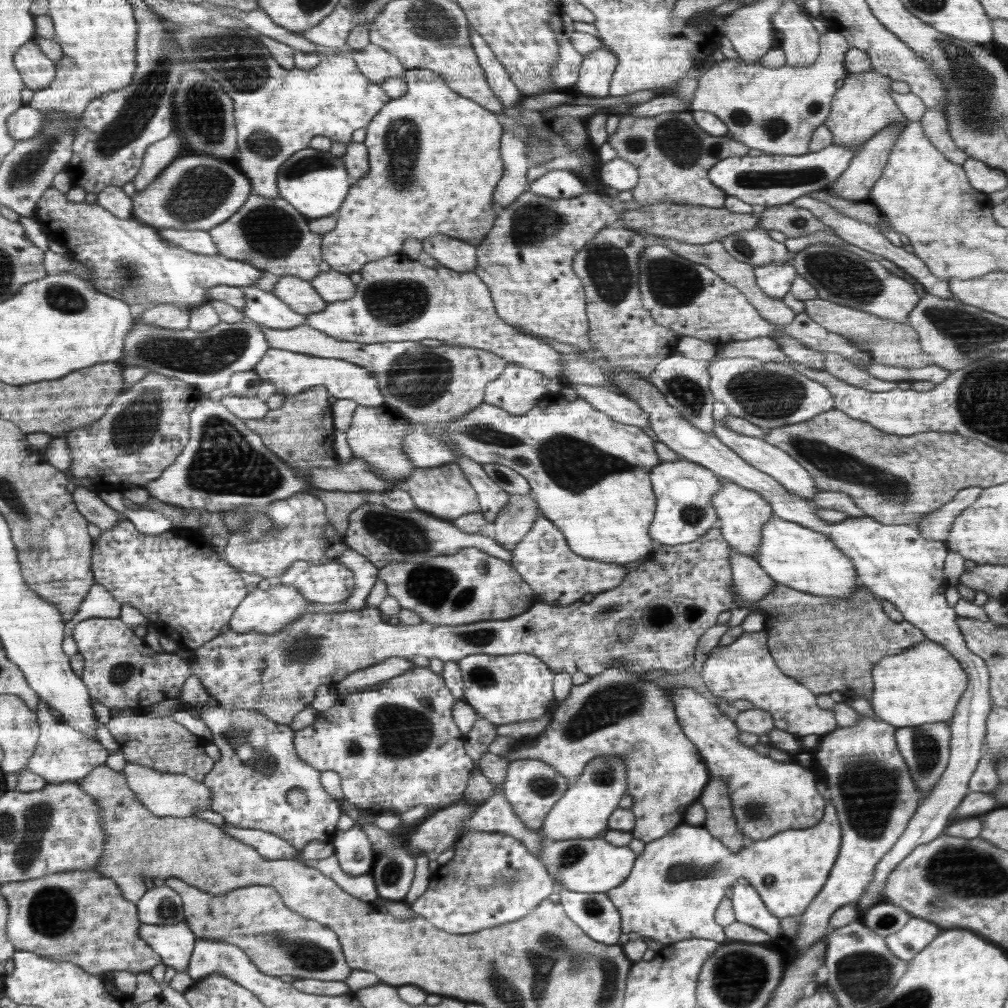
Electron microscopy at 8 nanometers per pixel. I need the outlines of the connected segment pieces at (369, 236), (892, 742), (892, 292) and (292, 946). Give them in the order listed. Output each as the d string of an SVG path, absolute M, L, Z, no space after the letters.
M407 69L402 75L407 84L406 94L403 94L400 98L390 99L390 102L387 102L380 109L380 112L366 127L366 136L363 143L366 145L369 156L369 171L349 189L348 197L342 204L341 209L336 213L336 227L324 236L322 244L324 260L330 265L331 269L348 276L360 272L366 265L374 261L400 253L404 241L408 238L416 238L416 240L422 242L424 238L442 234L462 240L478 248L480 241L484 239L484 235L494 227L494 208L496 207L492 206L492 196L500 176L503 175L503 164L500 158L500 138L503 129L500 126L500 122L498 122L498 116L495 112L482 108L477 102L472 102L469 98L454 92L442 80L442 77L434 71L428 69Z
M860 716L858 723L854 723L854 726L838 726L828 734L821 736L817 749L813 751L816 758L814 762L820 764L820 768L826 774L823 781L827 785L828 792L830 792L830 802L837 810L842 836L837 860L831 868L829 877L820 892L808 905L808 908L800 915L798 930L794 936L794 947L798 954L793 953L794 956L800 956L819 938L829 932L829 922L836 910L848 903L856 903L859 900L865 888L873 879L876 865L898 842L910 818L917 810L919 801L924 798L912 782L908 766L898 751L895 738L896 730L896 726L892 726L881 719Z
M814 244L793 254L793 268L801 278L812 284L817 290L817 297L849 306L856 310L869 312L883 320L907 323L909 312L918 304L920 296L914 285L892 274L878 261L865 260L856 253L840 246Z
M166 878L165 882L184 900L185 920L196 938L241 947L249 955L252 965L264 974L346 982L353 972L353 968L345 962L344 948L337 933L287 907L272 885L245 886L223 895L211 895L190 886L183 879Z

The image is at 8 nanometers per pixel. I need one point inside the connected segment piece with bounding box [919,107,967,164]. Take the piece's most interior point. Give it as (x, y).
(934, 122)

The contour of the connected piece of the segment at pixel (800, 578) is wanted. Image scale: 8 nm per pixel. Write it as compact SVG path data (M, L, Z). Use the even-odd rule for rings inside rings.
M774 516L765 522L761 533L757 557L752 559L772 580L805 594L842 600L849 599L858 589L866 589L857 583L853 562L831 541L828 534Z

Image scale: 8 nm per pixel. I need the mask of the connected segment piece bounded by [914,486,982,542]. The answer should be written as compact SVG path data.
M971 486L956 493L956 496L933 513L916 522L915 527L921 529L924 538L945 541L948 538L954 519L968 508L981 493L981 486Z

